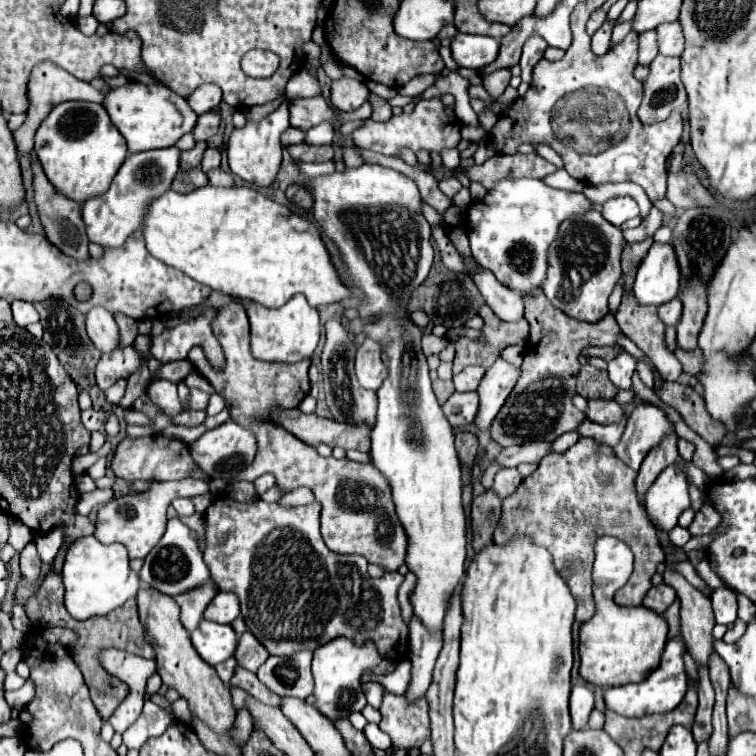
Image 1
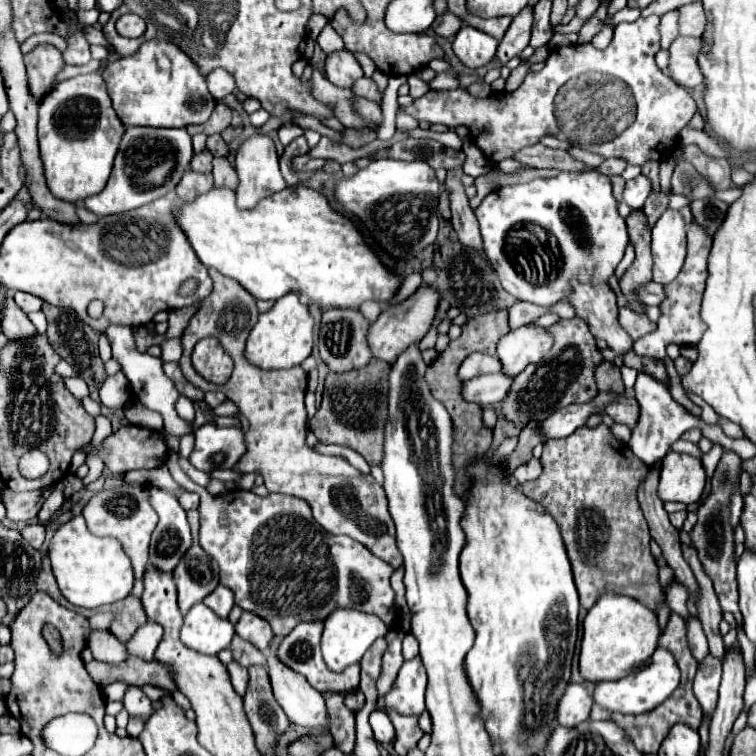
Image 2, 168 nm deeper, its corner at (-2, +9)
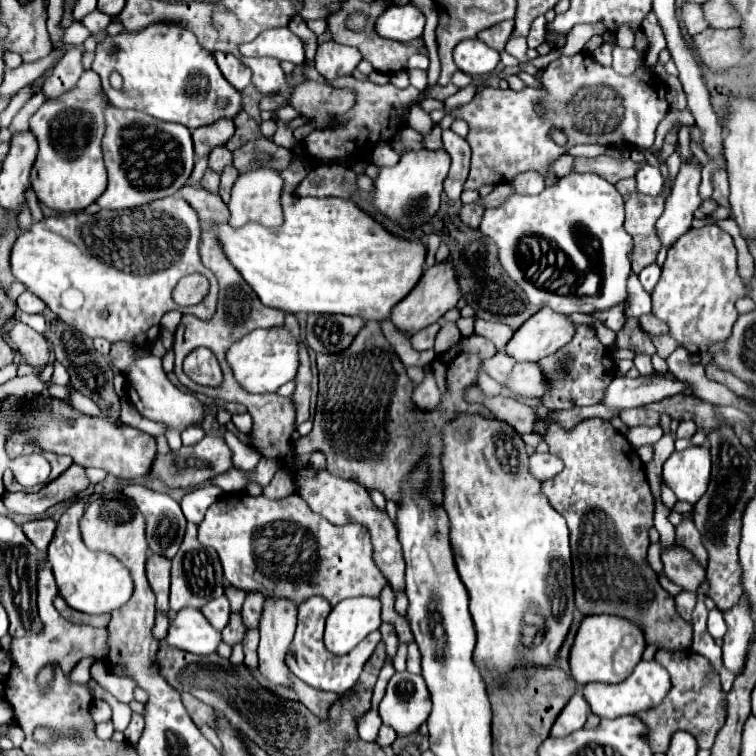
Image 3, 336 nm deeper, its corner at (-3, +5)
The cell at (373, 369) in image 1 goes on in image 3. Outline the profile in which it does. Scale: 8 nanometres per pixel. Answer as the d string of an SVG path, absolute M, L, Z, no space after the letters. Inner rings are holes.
M434 264L432 268L424 270L422 278L412 288L412 292L392 308L390 320L398 332L402 332L406 338L412 338L416 332L438 322L444 316L444 312L448 312L458 304L458 300L460 300L460 290L456 286L456 276L452 274L452 266Z

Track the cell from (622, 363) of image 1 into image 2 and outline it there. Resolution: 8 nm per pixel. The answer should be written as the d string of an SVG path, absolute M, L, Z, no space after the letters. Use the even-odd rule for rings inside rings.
M573 282L575 292L569 296L569 304L577 308L577 316L581 316L595 338L607 340L609 348L613 348L619 356L625 350L631 350L633 340L631 336L619 326L619 310L617 310L617 296L607 286L585 286Z

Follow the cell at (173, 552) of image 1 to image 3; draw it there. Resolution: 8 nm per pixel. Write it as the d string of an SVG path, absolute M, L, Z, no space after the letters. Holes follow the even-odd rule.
M140 484L126 486L124 494L130 496L146 516L146 538L150 550L172 560L182 544L186 530L186 518L180 510L180 504L168 494L154 492Z

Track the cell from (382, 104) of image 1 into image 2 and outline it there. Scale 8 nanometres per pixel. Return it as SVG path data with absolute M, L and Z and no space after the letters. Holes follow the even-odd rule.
M359 78L355 80L355 86L351 88L357 96L363 96L363 98L369 98L373 102L379 102L379 90L377 90L377 84L371 80L371 78Z

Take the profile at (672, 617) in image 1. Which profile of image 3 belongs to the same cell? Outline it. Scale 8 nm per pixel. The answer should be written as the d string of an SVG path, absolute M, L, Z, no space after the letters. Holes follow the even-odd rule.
M658 650L654 656L656 662L660 662L670 678L672 678L672 690L668 692L668 698L664 698L664 704L660 704L656 710L646 710L644 714L638 714L638 718L648 726L648 738L650 738L650 750L666 752L670 738L676 730L690 732L700 748L712 748L716 732L724 724L726 710L724 710L724 694L720 688L720 682L716 686L700 686L700 678L704 678L704 670L708 670L708 662L700 658L700 654L694 654L694 650Z

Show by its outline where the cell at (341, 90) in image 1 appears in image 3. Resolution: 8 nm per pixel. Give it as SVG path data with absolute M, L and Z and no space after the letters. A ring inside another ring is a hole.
M326 42L318 46L314 66L326 80L336 80L342 76L352 76L360 60L362 56L358 56L358 48L342 46L336 42Z

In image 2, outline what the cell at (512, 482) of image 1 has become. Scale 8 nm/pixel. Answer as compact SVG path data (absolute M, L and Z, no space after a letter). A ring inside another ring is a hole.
M531 458L529 462L521 464L521 466L513 472L513 476L515 476L515 480L517 480L519 484L523 484L523 482L527 482L527 480L539 478L541 470L543 470L543 468L541 468L541 462L539 462L537 458Z

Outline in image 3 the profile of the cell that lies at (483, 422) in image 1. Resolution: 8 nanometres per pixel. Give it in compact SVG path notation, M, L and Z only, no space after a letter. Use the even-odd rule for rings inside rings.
M542 308L528 318L506 344L504 352L516 362L538 362L568 344L574 334L574 324L564 314Z

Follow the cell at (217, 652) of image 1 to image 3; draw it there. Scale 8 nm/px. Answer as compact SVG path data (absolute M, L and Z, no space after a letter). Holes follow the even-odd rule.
M184 608L170 624L166 644L192 654L212 654L222 642L222 634L196 608Z

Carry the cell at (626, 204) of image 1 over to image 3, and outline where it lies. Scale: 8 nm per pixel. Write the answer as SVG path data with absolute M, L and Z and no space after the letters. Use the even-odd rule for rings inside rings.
M646 164L636 174L636 192L640 192L640 194L646 194L646 196L660 194L662 192L662 184L664 184L664 178L662 178L660 170L650 166L650 164Z

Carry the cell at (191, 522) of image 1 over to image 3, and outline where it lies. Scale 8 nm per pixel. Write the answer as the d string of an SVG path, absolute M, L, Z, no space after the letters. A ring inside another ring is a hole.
M188 524L184 542L172 558L172 586L170 586L170 608L174 612L180 612L186 606L202 608L208 600L218 598L224 594L224 576L222 576L222 566L216 550L206 548L198 542L196 538L196 524Z

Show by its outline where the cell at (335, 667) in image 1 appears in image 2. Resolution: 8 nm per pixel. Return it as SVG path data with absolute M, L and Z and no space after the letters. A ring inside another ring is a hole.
M351 608L333 610L325 620L325 630L323 630L323 638L321 638L321 650L323 650L325 664L333 672L341 672L349 664L359 662L363 658L363 654L369 650L369 646L379 636L385 636L387 632L389 632L389 628L373 614L363 614L361 610L351 610Z

